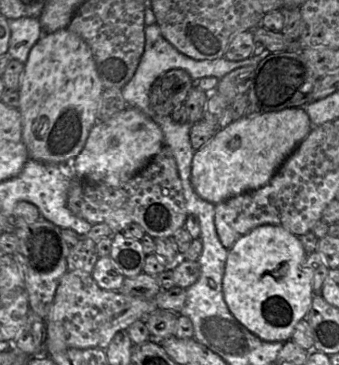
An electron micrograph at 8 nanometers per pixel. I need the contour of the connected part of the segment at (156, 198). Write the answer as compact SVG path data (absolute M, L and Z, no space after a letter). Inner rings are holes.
M165 144L140 172L119 188L94 184L75 175L68 188L67 207L74 215L92 225L97 223L107 224L113 233L123 232L129 224L136 223L143 228L147 235L154 239L172 237L178 229L184 227L187 218L186 203L178 167L171 149Z

